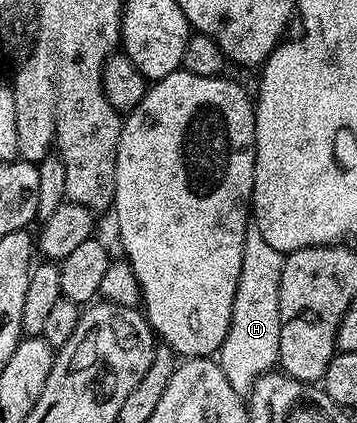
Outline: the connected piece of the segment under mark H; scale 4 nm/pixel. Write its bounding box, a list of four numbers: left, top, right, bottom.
[219,226,285,397]

